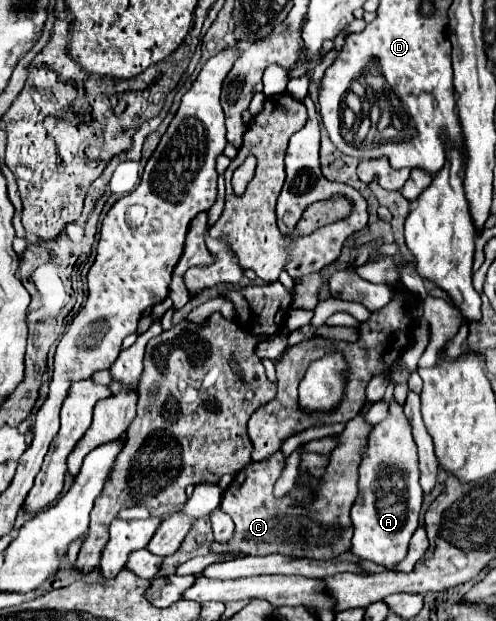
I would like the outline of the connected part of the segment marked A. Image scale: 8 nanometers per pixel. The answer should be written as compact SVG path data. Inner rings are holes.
M391 398L389 414L371 428L367 450L359 464L359 494L351 508L355 528L351 552L387 568L401 562L407 554L409 540L419 526L421 502L423 490L419 486L419 458L411 422L403 414L403 406Z

